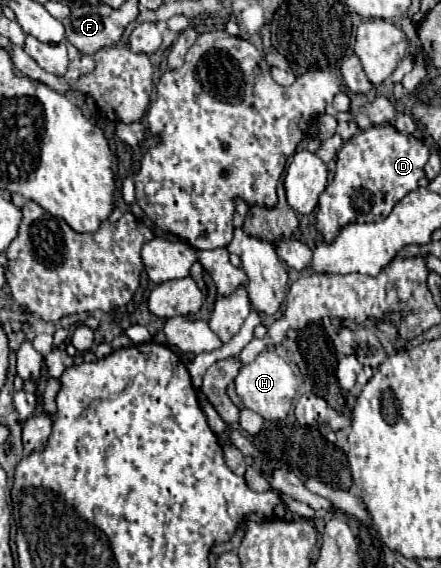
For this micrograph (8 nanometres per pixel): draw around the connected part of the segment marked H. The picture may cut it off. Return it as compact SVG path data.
M262 351L256 357L256 361L252 361L250 365L244 365L238 377L234 379L234 383L236 383L236 393L242 399L244 407L256 411L266 421L286 419L292 407L292 399L298 389L298 377L290 369L290 365L284 359L280 359L276 353L270 353L270 351Z

